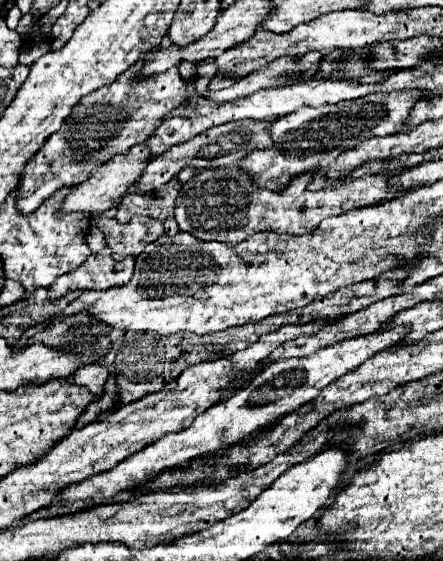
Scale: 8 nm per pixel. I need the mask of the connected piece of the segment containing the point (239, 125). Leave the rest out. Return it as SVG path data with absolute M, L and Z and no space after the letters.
M253 120L227 122L221 126L215 126L207 132L191 138L189 142L183 142L181 146L171 146L165 154L151 160L145 168L145 174L139 178L139 182L135 186L141 192L153 192L153 190L159 190L163 184L167 184L171 178L175 178L183 168L201 170L201 168L235 166L235 162L245 158L245 154L249 154L251 150L265 150L265 148L273 146L273 140L269 136L269 126L271 126L271 122L253 122Z

